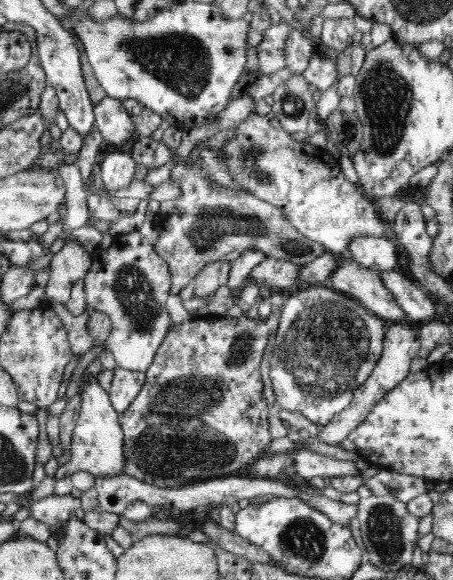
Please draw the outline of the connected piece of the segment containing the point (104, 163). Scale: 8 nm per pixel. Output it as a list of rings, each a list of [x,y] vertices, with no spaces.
[[[104,151],[98,162],[101,166],[104,189],[123,194],[134,179],[136,161],[127,152],[108,154]]]

